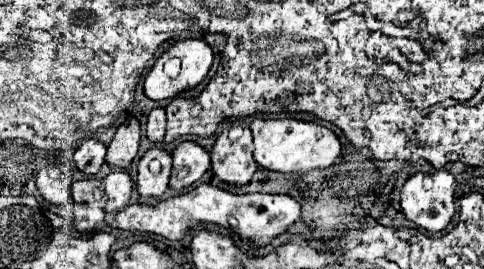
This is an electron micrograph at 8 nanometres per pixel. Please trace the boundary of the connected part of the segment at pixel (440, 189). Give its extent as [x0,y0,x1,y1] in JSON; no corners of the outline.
[400,170,456,232]

